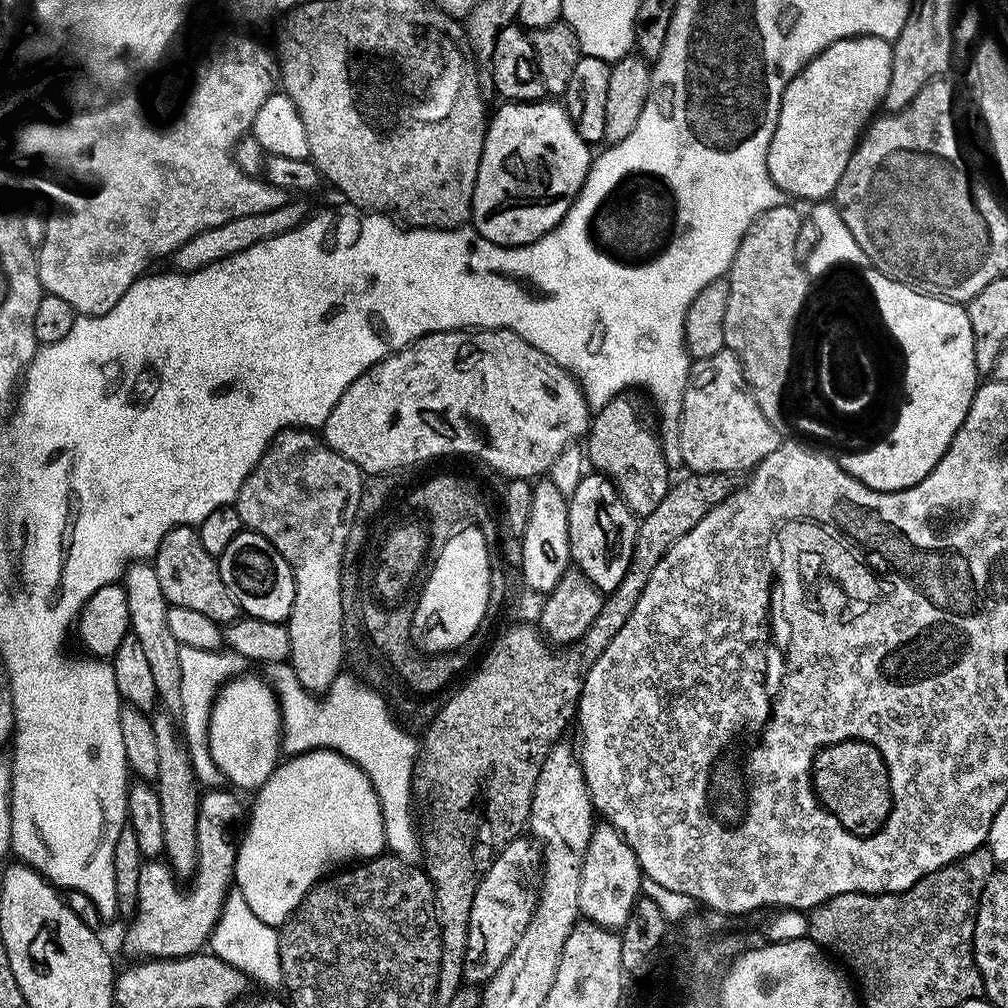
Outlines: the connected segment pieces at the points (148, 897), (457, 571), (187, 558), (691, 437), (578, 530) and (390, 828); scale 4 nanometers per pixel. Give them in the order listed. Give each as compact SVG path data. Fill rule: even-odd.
M208 790L199 797L196 837L200 857L188 892L183 892L176 885L177 877L167 863L146 862L142 866L142 874L138 874L136 911L130 920L132 925L124 936L124 948L132 958L176 960L180 956L190 956L193 952L201 951L209 943L236 874L238 844L234 837L246 820L245 805L243 808L236 797L239 795L232 790L220 791Z
M464 525L439 545L440 553L432 564L432 573L416 600L416 608L411 609L410 631L417 649L425 653L443 654L460 650L479 630L484 615L489 615L493 557L486 544L485 531L474 525Z
M181 526L166 533L157 548L154 567L169 605L196 610L219 626L227 626L242 616L240 605L230 590L226 590L226 582L222 582L217 557L208 554L200 545L199 531L195 527Z
M723 348L718 354L710 354L710 358L702 358L695 361L689 367L686 390L682 398L682 410L680 411L680 449L684 459L683 467L689 473L693 472L736 472L747 473L755 469L757 464L782 443L781 433L766 422L766 414L758 410L758 402L748 393L748 386L744 382L742 366L738 358L728 348Z
M599 474L584 476L568 497L568 541L570 542L571 563L594 582L599 592L613 592L626 578L626 570L632 561L634 538L638 518L618 494L618 490L607 478Z
M291 663L273 664L267 672L266 679L280 701L283 751L288 756L301 756L316 748L329 748L354 761L376 788L387 847L397 856L412 858L415 852L417 855L418 828L416 832L412 825L412 800L418 740L394 712L392 716L389 701L351 674L336 676L322 698L317 698L300 685Z

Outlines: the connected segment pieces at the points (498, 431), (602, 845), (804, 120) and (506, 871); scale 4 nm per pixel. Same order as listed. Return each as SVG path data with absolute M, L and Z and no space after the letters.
M477 328L475 330L449 330L446 332L431 332L425 336L419 336L413 344L400 348L391 356L379 362L366 371L338 398L334 410L326 418L322 429L322 439L342 458L350 458L354 466L358 466L365 474L388 474L384 472L396 472L399 468L408 468L411 464L420 464L423 460L432 460L435 456L477 456L484 464L489 464L496 472L501 472L504 478L514 480L532 480L545 475L544 472L564 451L568 444L583 437L587 433L590 423L590 405L584 392L580 389L580 381L572 373L568 372L558 362L554 362L542 350L530 346L518 334L514 334L505 328Z
M600 822L592 829L590 846L582 862L582 882L578 886L580 916L603 928L620 930L630 919L636 901L641 898L640 863L630 850L628 843L618 834L618 830L607 822Z
M851 36L849 40L839 40L821 50L789 82L780 99L778 122L774 126L774 136L770 138L770 150L766 154L768 173L781 192L807 202L824 202L835 193L852 151L877 115L876 107L878 110L883 105L887 86L890 85L891 54L892 44L889 41L877 36Z
M516 837L493 857L492 864L484 872L478 890L475 891L470 910L466 956L463 959L464 981L469 985L487 983L509 956L532 917L536 897L534 877L542 854L535 841L525 838L527 837Z

